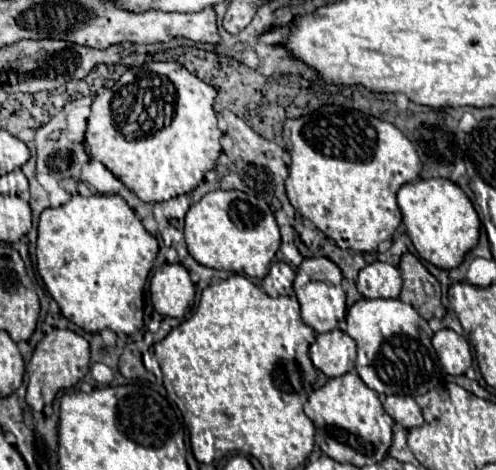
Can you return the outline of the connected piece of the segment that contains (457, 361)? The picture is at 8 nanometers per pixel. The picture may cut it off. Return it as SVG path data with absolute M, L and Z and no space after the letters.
M438 330L432 338L432 346L438 354L440 364L452 376L464 374L472 364L470 344L464 336L458 336L454 330Z

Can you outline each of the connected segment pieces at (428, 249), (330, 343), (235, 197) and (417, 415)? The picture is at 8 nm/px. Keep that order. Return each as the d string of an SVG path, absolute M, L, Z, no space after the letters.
M430 178L404 184L398 190L398 206L402 210L406 234L416 252L436 268L452 270L460 266L464 256L478 244L480 220L468 196L450 180Z
M342 330L318 334L310 346L310 360L328 378L338 378L354 370L356 342Z
M214 190L186 212L184 238L190 256L202 266L264 278L280 248L280 230L270 206L240 190Z
M388 396L384 400L384 410L392 416L396 424L404 426L406 430L412 430L424 424L420 406L410 396Z

